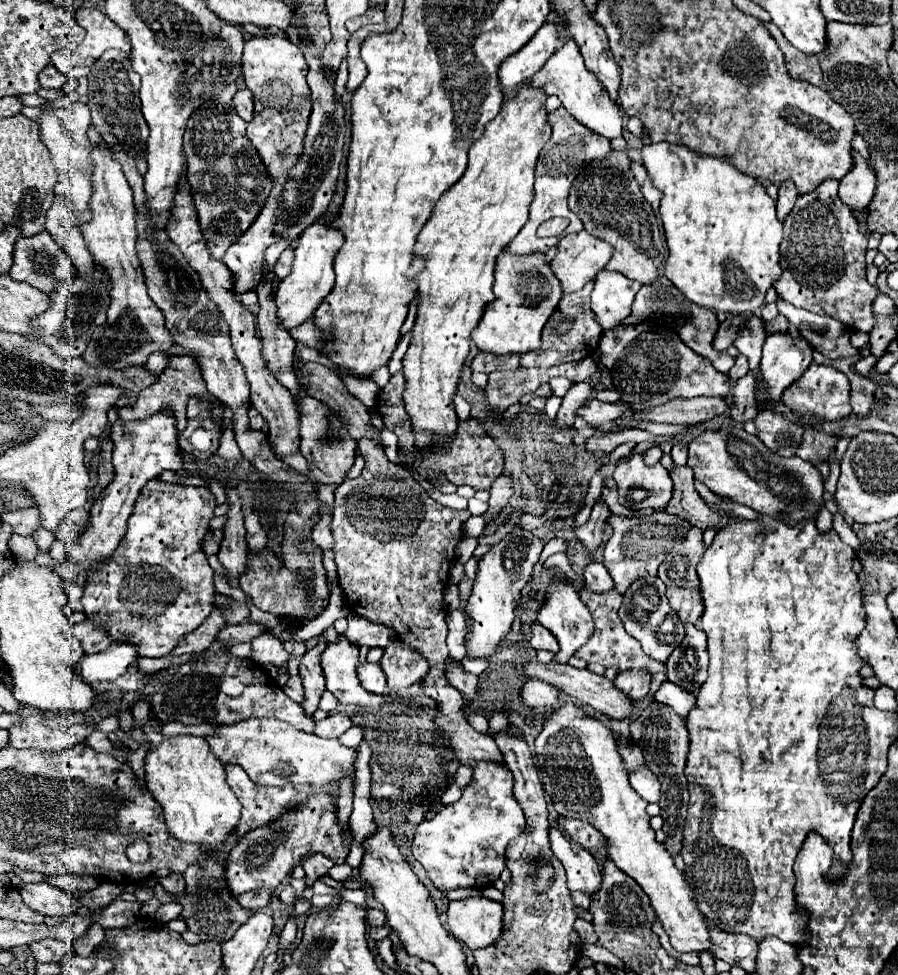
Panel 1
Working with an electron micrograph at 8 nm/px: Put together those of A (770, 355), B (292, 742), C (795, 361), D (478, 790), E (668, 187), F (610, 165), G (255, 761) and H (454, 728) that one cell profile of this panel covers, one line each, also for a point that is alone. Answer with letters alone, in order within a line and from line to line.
A C
B G
D
E
F
H

